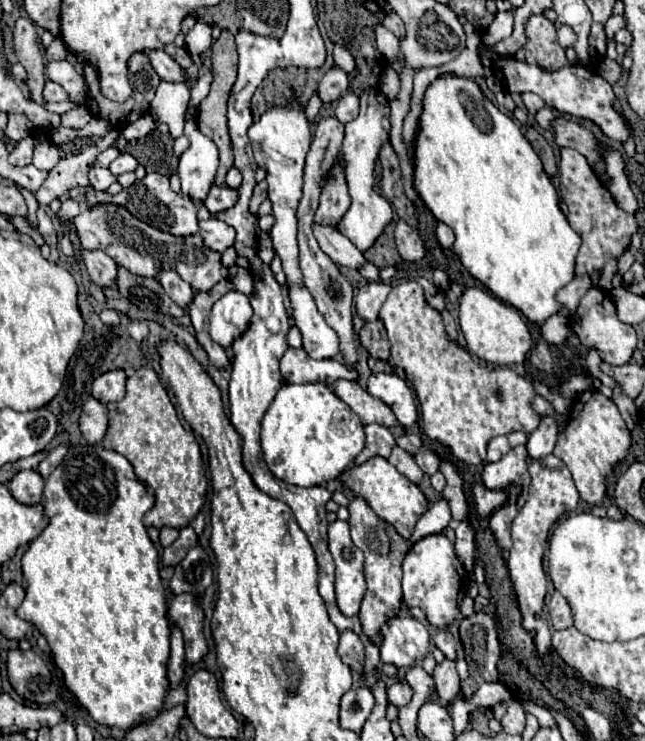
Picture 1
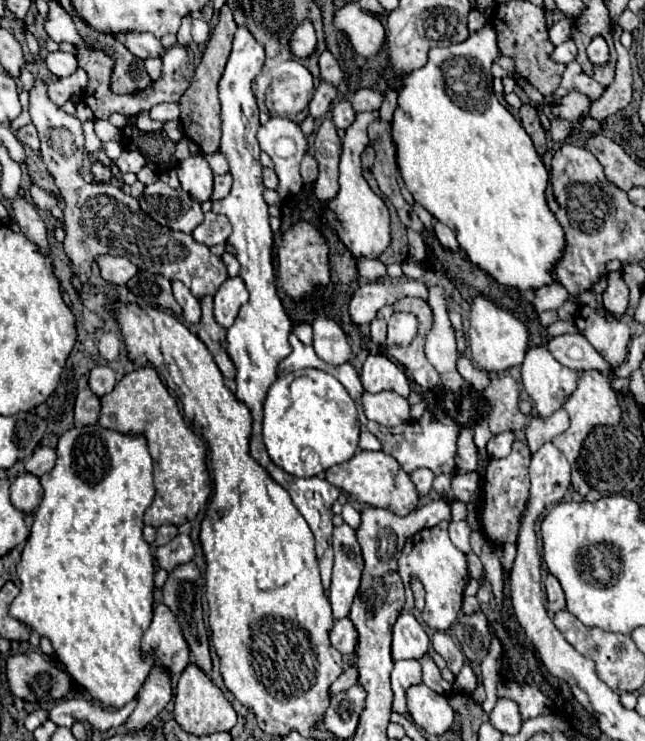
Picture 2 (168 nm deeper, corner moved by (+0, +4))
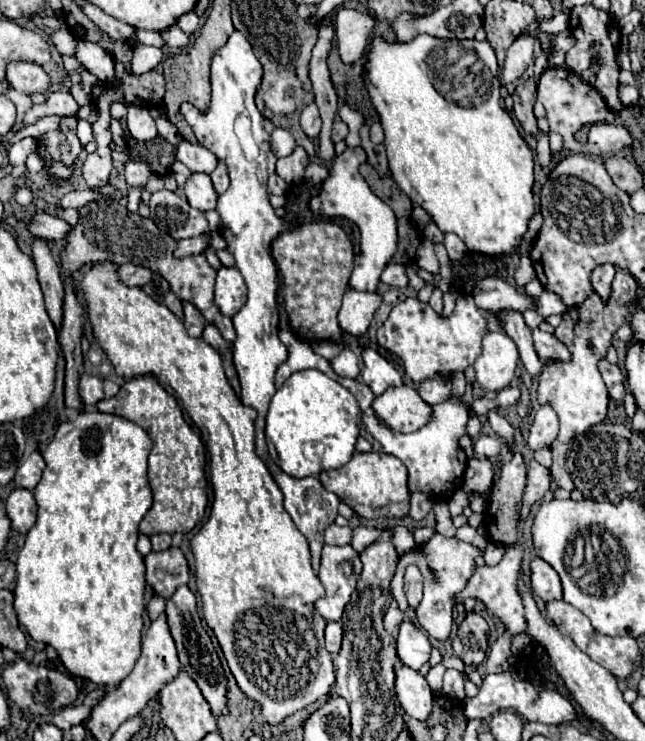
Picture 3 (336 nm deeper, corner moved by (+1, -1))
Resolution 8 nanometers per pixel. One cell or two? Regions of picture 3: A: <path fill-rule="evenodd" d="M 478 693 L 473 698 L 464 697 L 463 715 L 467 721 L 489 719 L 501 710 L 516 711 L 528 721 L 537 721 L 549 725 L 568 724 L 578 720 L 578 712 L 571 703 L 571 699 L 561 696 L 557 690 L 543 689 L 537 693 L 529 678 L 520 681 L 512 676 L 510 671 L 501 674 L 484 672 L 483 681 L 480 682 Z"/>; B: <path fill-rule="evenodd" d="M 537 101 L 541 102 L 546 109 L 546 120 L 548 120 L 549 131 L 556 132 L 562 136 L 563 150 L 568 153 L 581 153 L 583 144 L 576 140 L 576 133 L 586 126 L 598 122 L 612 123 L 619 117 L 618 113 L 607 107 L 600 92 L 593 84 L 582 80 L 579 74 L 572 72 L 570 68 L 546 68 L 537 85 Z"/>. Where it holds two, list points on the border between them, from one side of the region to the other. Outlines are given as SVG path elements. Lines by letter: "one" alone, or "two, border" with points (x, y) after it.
A: one
B: one

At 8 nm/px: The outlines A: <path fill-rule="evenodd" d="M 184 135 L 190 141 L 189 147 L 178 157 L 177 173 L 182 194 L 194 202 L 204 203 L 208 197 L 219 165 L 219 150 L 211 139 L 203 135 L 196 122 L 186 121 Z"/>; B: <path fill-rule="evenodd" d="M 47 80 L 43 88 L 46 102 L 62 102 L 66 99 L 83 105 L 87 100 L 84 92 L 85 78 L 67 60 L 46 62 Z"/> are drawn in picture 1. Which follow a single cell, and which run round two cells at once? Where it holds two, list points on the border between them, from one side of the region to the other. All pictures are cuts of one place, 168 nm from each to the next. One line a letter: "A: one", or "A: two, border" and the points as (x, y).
A: one
B: two, border (47, 79), (56, 82), (66, 92), (68, 98)

